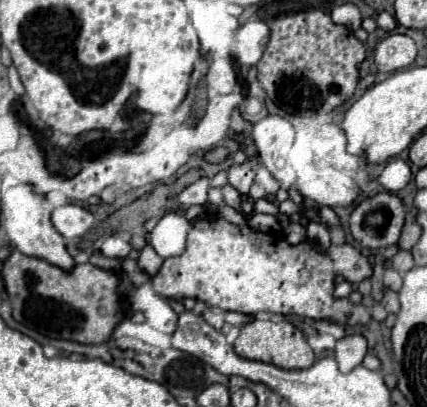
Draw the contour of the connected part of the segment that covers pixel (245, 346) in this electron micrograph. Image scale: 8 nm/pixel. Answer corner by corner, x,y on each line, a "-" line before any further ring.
251,321
243,327
241,335
235,341
235,353
243,359
271,363
283,369
307,369
315,363
313,349
305,343
301,331
287,323
273,323
273,321

